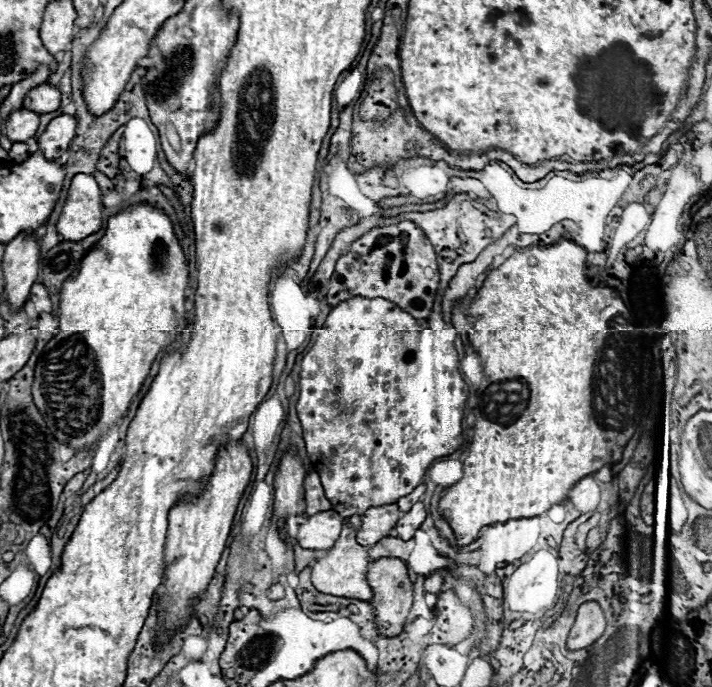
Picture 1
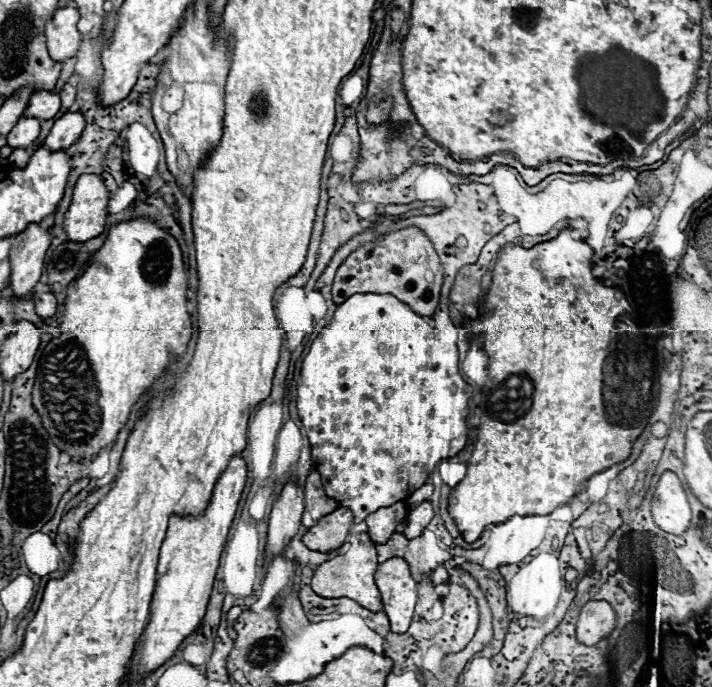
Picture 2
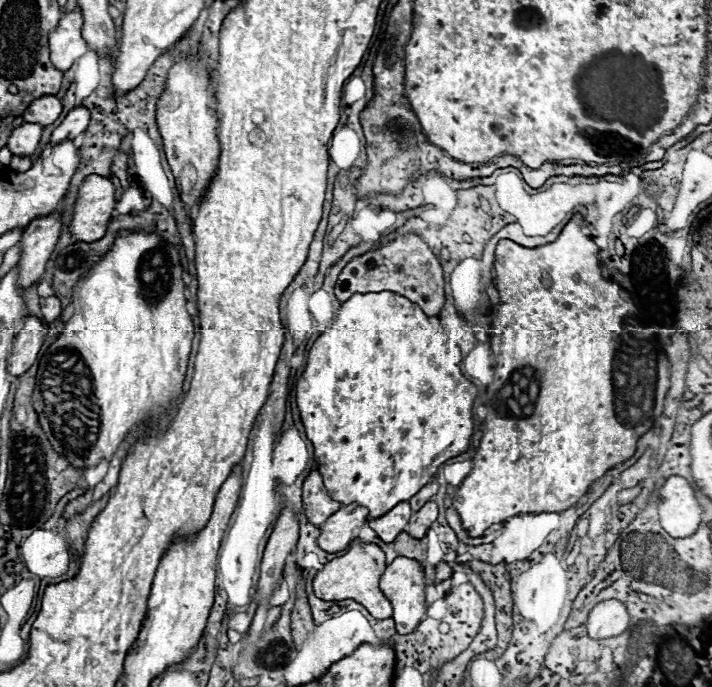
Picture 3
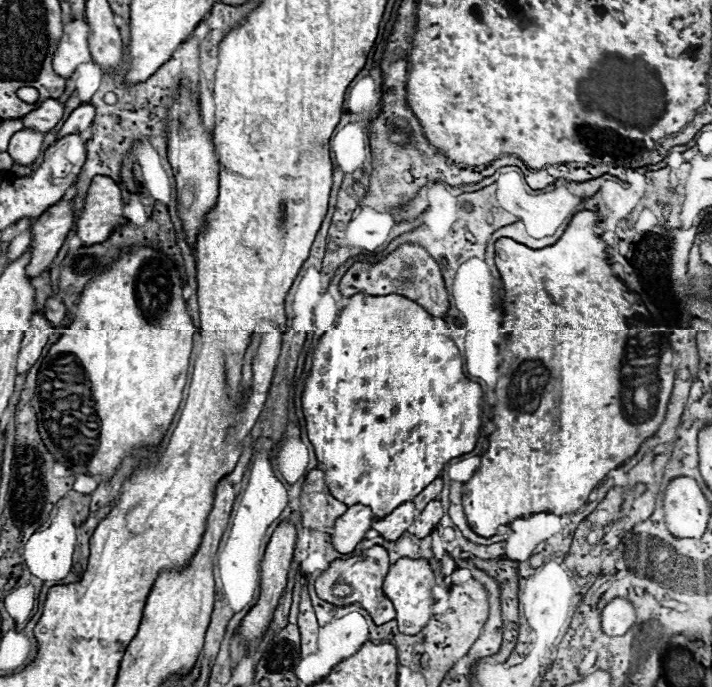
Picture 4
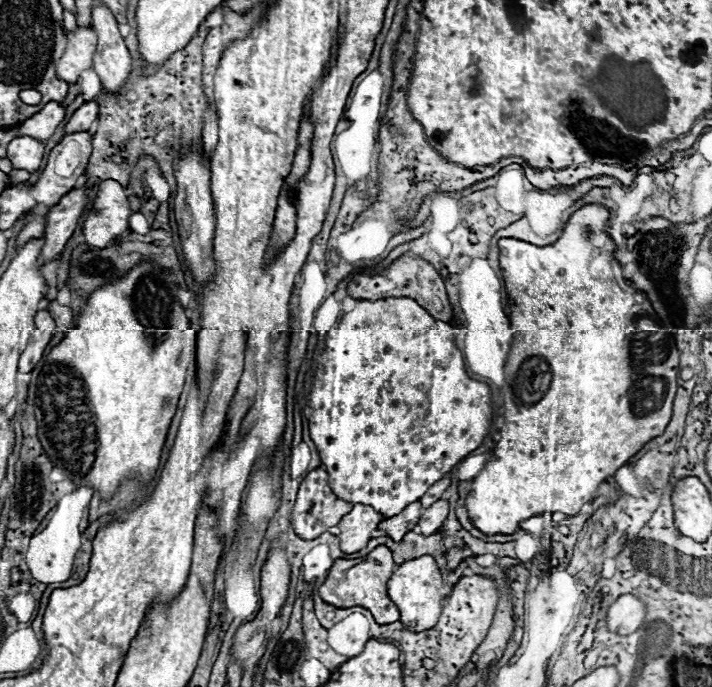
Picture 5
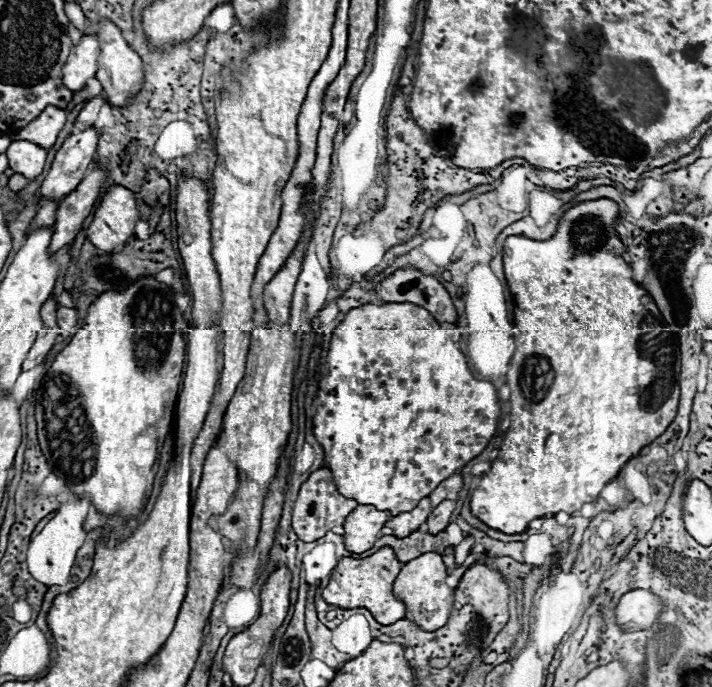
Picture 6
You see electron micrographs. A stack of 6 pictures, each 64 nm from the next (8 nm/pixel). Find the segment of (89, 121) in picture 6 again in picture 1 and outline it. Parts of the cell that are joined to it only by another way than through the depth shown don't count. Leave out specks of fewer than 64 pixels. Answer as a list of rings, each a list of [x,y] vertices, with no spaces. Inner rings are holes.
[[[58,116],[54,118],[42,136],[38,138],[38,150],[44,154],[46,160],[56,160],[62,156],[74,138],[76,132],[76,118],[74,116]]]

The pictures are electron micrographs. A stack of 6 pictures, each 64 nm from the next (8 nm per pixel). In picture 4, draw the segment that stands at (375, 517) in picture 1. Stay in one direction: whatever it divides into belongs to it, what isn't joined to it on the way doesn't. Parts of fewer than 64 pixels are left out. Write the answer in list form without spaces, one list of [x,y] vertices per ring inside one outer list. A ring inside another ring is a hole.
[[[404,502],[392,514],[388,514],[388,516],[384,516],[380,520],[374,520],[372,530],[376,530],[384,540],[394,542],[410,528],[410,524],[414,522],[414,516],[416,516],[414,514],[414,504]]]

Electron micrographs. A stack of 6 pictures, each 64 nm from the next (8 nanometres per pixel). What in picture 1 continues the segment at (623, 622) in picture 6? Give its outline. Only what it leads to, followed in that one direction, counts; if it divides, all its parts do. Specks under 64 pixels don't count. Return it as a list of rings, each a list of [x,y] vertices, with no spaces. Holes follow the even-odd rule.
[[[584,602],[578,608],[576,622],[568,634],[566,646],[570,650],[580,650],[594,644],[594,640],[604,632],[604,626],[606,626],[606,620],[604,620],[602,608],[596,602]]]

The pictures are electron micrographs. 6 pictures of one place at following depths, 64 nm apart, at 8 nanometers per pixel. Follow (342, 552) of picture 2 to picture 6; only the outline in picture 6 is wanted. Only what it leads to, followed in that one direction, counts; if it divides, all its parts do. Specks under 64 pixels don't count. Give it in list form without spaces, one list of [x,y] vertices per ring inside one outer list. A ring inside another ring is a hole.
[[[380,548],[376,554],[368,556],[368,558],[340,558],[328,586],[322,590],[322,598],[338,608],[366,608],[372,612],[372,616],[388,626],[394,624],[398,620],[404,618],[406,610],[404,604],[400,600],[394,600],[392,594],[392,584],[394,584],[394,576],[398,576],[398,568],[402,568],[402,564],[396,560],[392,548]]]

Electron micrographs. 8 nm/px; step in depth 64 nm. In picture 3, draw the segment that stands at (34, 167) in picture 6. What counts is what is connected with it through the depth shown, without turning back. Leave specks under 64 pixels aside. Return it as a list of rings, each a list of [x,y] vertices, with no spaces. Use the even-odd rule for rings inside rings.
[[[24,122],[12,130],[12,134],[8,138],[8,148],[16,156],[32,156],[36,152],[38,142],[40,142],[40,134],[42,134],[40,124]]]

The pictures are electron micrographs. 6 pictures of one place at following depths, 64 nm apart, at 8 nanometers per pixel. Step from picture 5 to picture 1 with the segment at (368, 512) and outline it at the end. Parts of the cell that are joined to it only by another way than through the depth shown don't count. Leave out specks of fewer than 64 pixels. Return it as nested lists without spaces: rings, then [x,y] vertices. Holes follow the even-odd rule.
[[[326,510],[308,516],[308,520],[298,526],[296,540],[302,548],[322,550],[334,544],[334,540],[340,536],[340,530],[342,530],[342,516],[338,516],[336,510]]]

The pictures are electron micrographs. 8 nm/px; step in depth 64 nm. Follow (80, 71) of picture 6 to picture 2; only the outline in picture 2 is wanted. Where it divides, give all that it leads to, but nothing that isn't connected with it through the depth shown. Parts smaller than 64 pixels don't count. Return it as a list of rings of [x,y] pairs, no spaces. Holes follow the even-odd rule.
[[[62,6],[56,8],[52,18],[46,22],[44,26],[46,46],[56,62],[64,62],[66,58],[72,58],[78,52],[82,44],[82,36],[76,30],[78,18],[80,14],[74,6]]]

